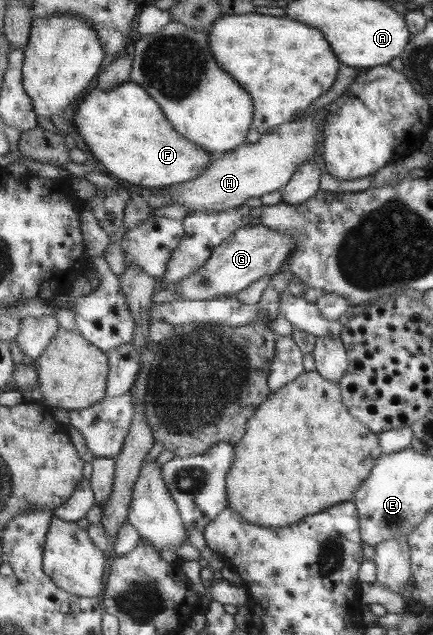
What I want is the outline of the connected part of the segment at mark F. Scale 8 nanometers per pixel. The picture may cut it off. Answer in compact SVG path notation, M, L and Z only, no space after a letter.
M132 79L109 90L95 87L80 102L72 123L75 124L89 151L105 167L106 173L128 185L161 189L180 185L198 177L214 161L214 157L216 158L178 133L165 116L162 106Z

